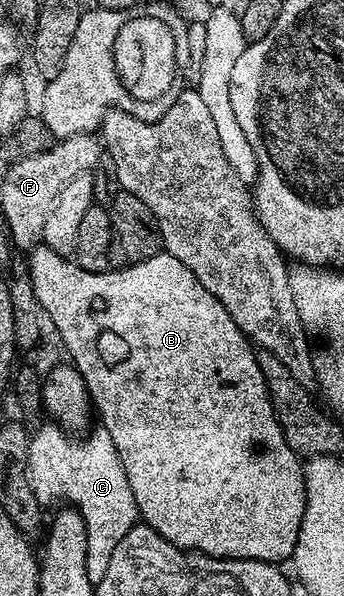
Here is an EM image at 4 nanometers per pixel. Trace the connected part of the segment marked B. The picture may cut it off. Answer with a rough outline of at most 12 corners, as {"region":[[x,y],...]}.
{"region":[[170,253],[27,272],[180,549],[288,562],[305,510],[248,337]]}

